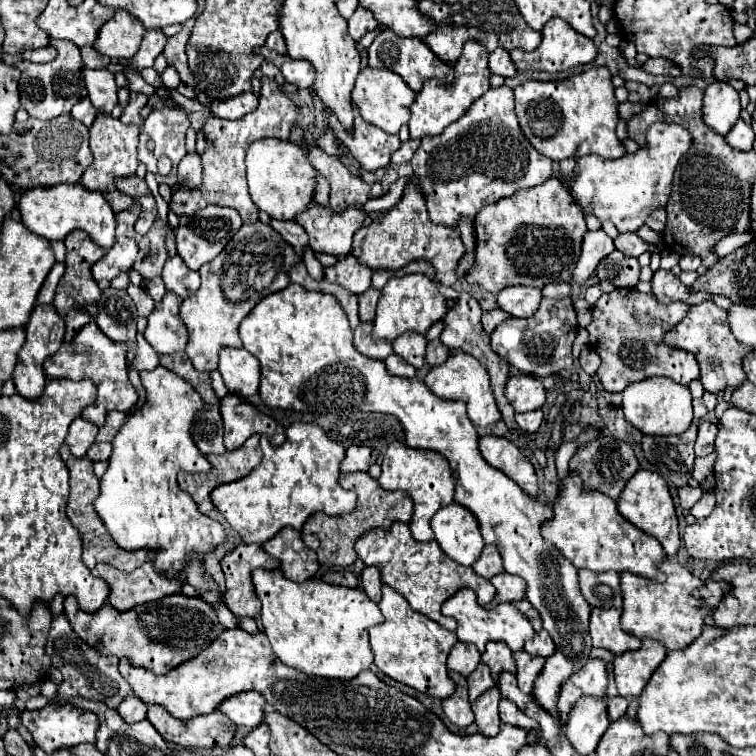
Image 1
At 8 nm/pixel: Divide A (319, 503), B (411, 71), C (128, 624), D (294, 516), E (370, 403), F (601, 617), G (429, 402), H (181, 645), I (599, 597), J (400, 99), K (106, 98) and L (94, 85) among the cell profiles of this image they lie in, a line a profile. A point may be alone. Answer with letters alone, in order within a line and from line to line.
A D
B
C H
E G
F
I
J
K L

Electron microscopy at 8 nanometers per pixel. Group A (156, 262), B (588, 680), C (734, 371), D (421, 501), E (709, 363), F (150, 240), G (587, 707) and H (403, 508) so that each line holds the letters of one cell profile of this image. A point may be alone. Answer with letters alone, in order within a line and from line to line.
A F
B
C E
D
G
H

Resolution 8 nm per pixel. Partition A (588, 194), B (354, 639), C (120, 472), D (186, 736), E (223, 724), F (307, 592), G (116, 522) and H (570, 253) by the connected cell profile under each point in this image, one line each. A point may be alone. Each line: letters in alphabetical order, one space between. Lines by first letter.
A
B F
C G
D E
H

